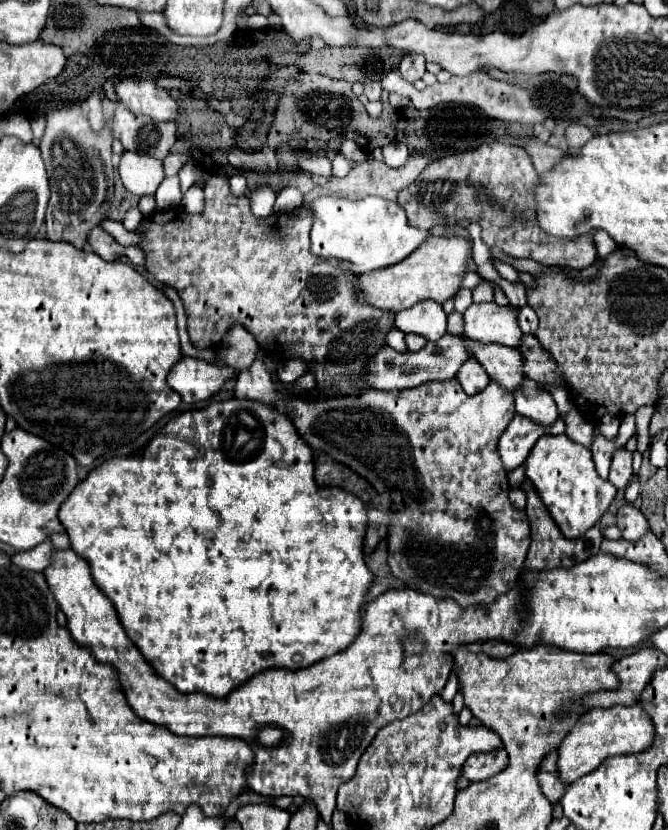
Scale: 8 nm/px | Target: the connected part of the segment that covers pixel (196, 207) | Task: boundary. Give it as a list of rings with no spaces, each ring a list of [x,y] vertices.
[[[193,185],[185,195],[183,195],[183,201],[181,201],[181,207],[187,211],[187,213],[201,213],[203,211],[203,187],[199,185]]]

